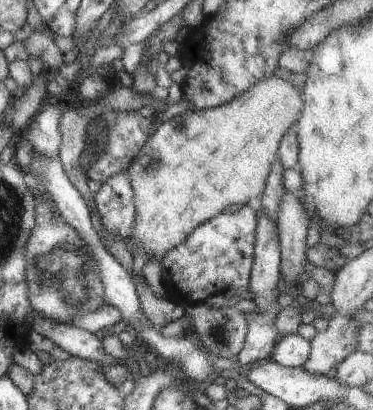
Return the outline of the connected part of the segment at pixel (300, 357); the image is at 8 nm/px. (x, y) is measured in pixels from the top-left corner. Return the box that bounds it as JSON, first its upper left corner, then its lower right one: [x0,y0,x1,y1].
[269,333,309,367]

